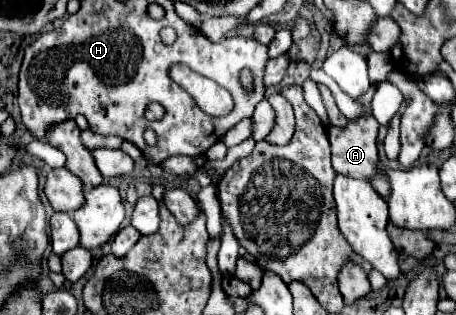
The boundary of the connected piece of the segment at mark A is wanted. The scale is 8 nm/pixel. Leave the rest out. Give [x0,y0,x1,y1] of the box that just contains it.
[330,116,390,196]

